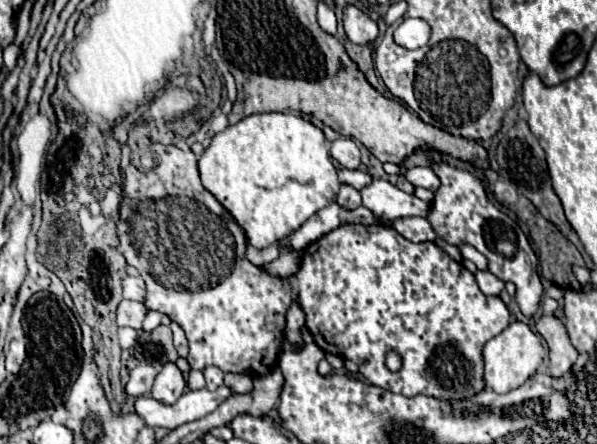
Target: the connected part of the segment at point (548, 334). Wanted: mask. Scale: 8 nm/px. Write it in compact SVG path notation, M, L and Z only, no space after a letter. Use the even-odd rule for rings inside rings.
M542 316L536 322L536 330L548 344L552 378L560 378L564 374L568 374L572 368L572 362L576 362L578 352L570 344L564 324L554 316Z

